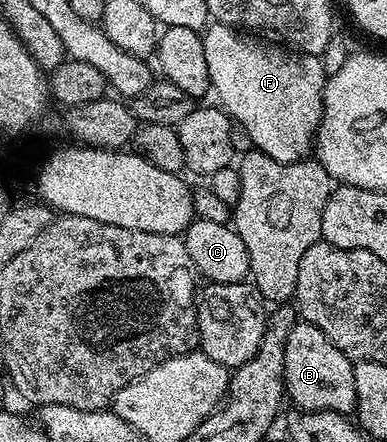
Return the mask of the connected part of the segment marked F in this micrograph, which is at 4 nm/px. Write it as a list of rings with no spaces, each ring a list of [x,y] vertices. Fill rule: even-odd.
[[[219,21],[206,26],[201,39],[209,84],[225,113],[242,126],[254,147],[271,156],[271,160],[302,161],[314,145],[321,113],[325,111],[327,75],[322,59],[270,44],[257,36],[246,36]]]

